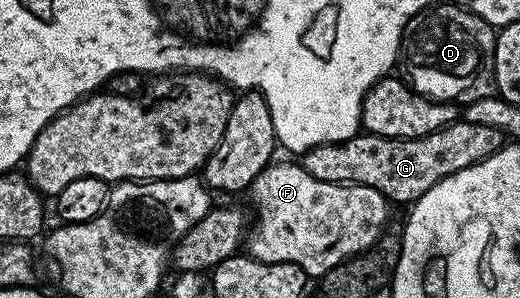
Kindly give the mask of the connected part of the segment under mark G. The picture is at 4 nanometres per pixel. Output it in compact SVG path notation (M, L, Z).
M459 119L432 135L416 139L401 141L398 137L355 135L335 145L317 145L301 154L300 163L308 175L324 183L367 185L383 193L391 202L413 203L446 177L488 159L503 144L504 134L496 127L483 127L481 123Z

